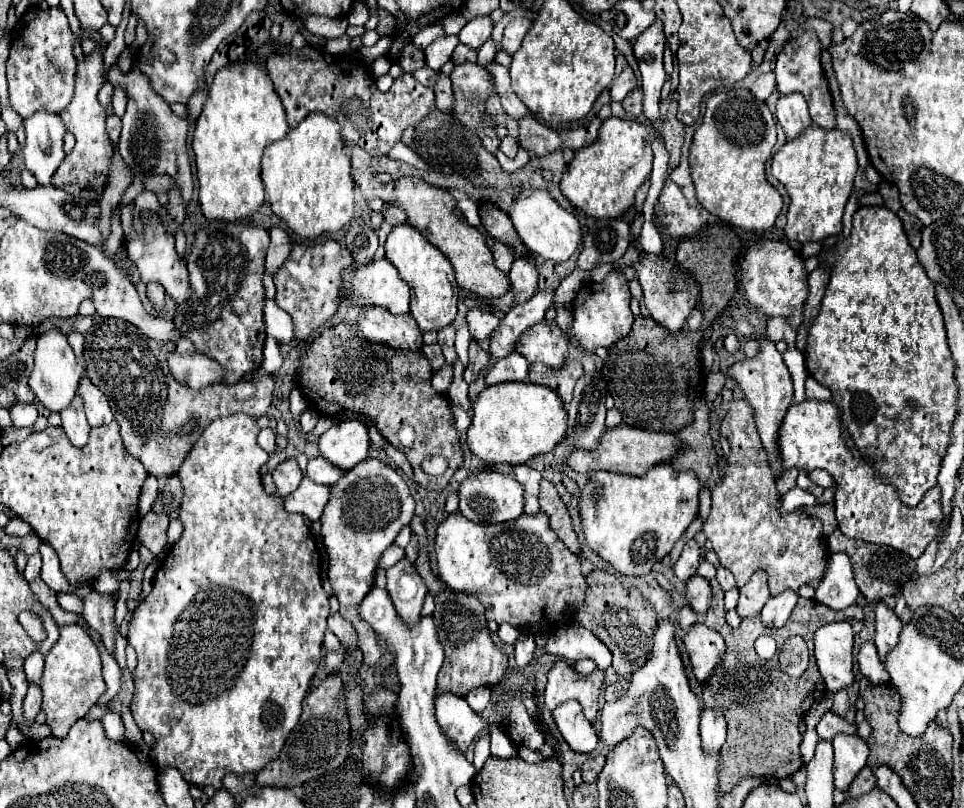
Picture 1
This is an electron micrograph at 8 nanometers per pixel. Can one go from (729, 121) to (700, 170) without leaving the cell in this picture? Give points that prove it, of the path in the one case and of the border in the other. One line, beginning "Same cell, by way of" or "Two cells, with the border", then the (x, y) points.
Same cell, by way of (710, 159), (701, 170)

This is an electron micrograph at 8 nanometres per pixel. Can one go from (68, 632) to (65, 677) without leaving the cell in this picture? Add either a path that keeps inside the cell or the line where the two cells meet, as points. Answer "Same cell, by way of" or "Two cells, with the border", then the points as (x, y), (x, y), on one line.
Same cell, by way of (64, 650), (63, 674)

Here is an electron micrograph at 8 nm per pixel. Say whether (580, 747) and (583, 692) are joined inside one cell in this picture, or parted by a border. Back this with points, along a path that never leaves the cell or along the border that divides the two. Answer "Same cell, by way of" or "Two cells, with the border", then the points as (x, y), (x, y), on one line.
Two cells, with the border (552, 710), (555, 710), (559, 705), (562, 705), (567, 701), (578, 701), (581, 704), (584, 716), (593, 724)

